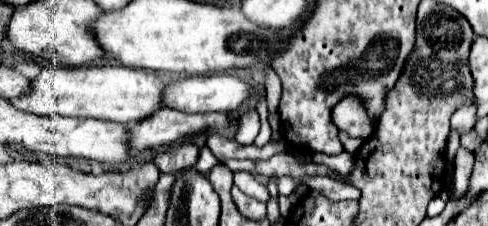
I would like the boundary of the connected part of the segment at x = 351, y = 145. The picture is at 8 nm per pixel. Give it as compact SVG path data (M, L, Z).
M340 130L340 134L338 134L338 136L340 136L340 142L342 142L344 150L346 150L346 152L350 152L350 154L354 154L354 152L356 152L356 150L362 146L362 140L350 138L350 136L348 136L346 132L342 132L342 130Z

